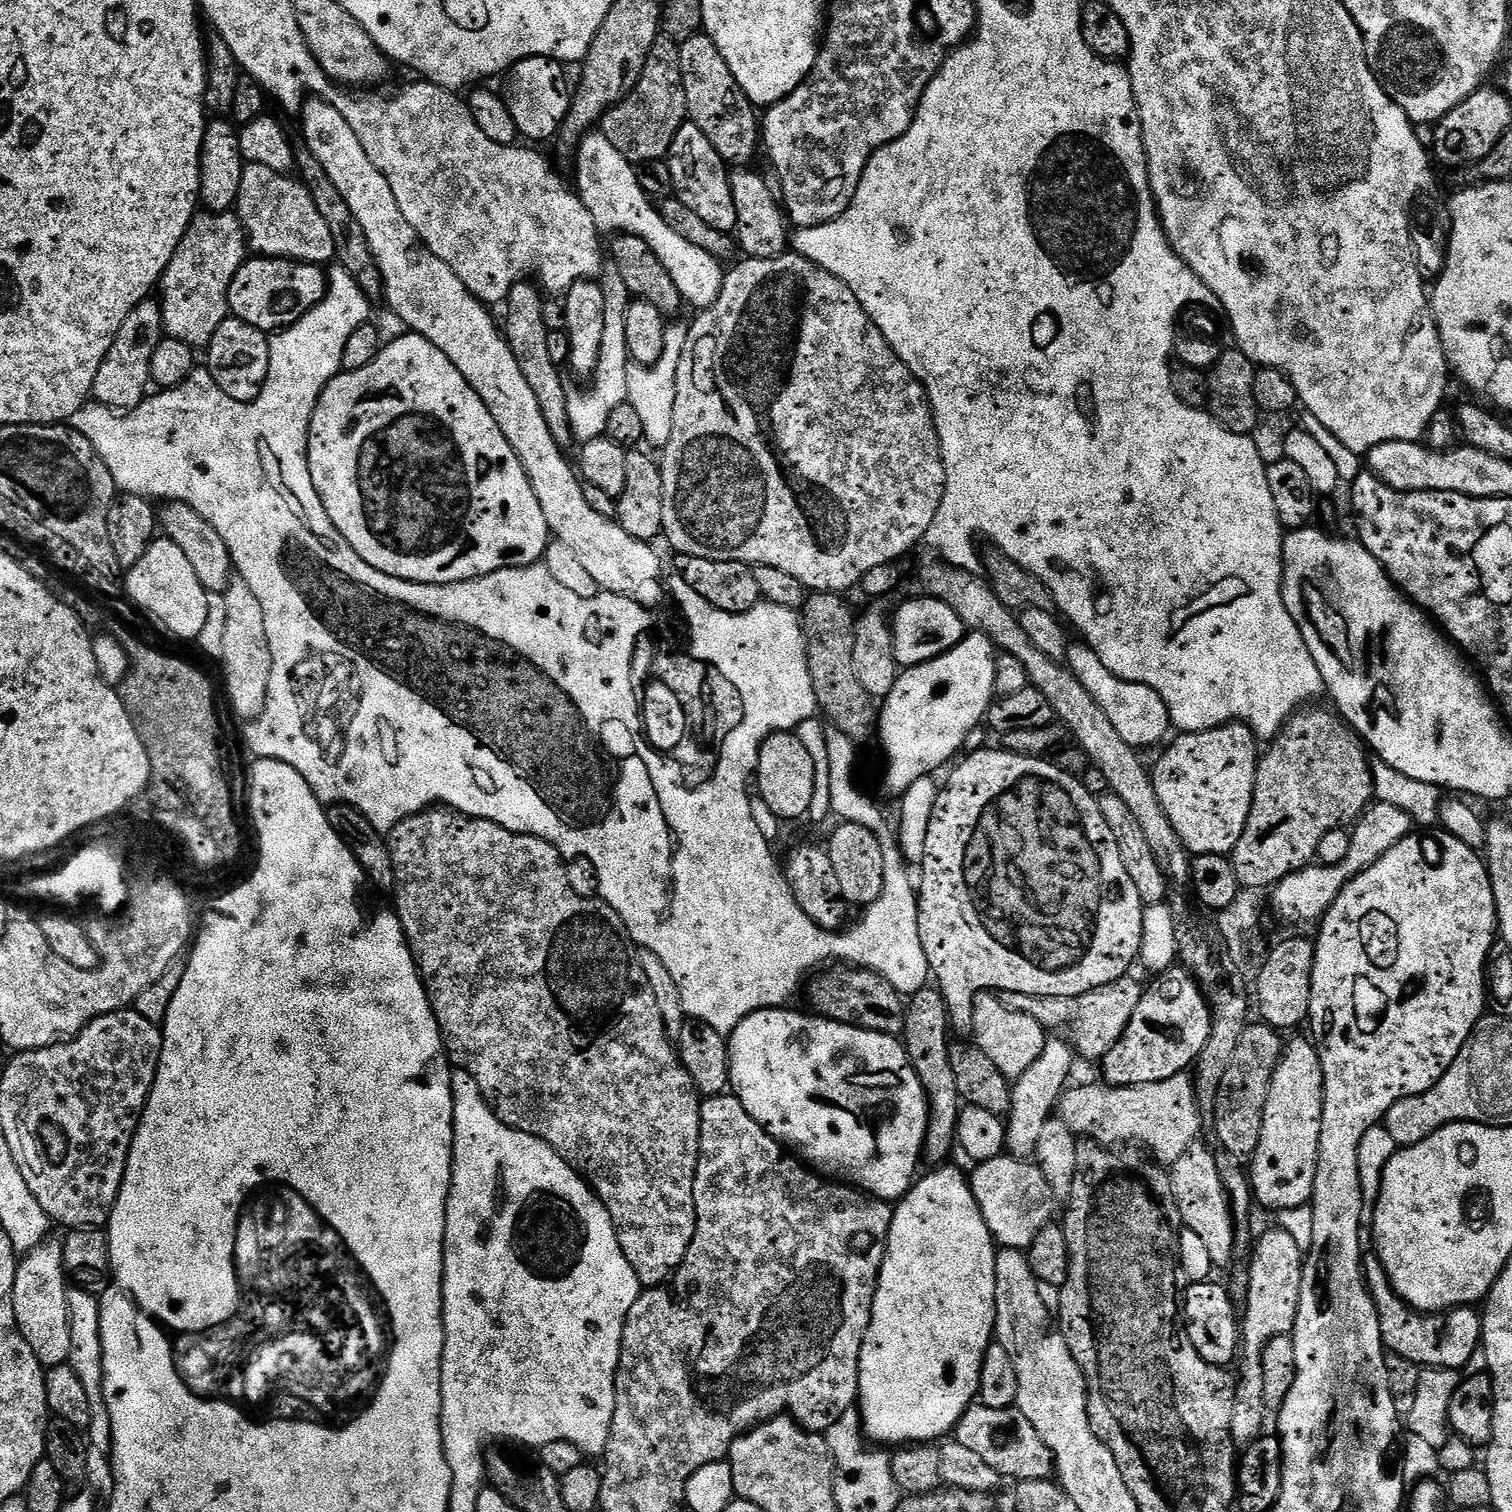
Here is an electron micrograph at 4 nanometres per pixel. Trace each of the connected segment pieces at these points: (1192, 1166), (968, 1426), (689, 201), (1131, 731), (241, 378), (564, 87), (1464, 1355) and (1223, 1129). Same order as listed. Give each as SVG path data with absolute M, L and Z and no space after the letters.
M1204 1142L1191 1144L1170 1166L1172 1189L1180 1211L1183 1227L1198 1234L1210 1252L1213 1265L1228 1264L1232 1251L1238 1248L1236 1242L1236 1221L1232 1219L1232 1208L1228 1205L1228 1191L1218 1172L1216 1152L1208 1149Z
M982 1402L973 1403L972 1407L967 1408L962 1414L962 1418L956 1423L954 1429L954 1440L977 1453L987 1465L992 1466L1003 1478L1012 1482L1022 1480L1051 1480L1054 1476L1056 1457L1052 1455L1050 1446L1042 1442L1038 1435L1038 1430L1034 1430L1032 1423L1026 1419L1026 1414L1022 1414L1019 1408L991 1408Z
M685 122L678 130L666 159L670 166L675 199L690 206L690 210L694 210L694 214L698 214L698 218L702 218L709 226L714 226L714 230L735 233L738 210L734 210L730 168L718 150L714 150L710 138L706 138L696 124Z
M1069 643L1066 666L1074 674L1074 678L1078 678L1082 686L1086 686L1086 694L1090 694L1090 698L1094 698L1094 702L1102 706L1102 714L1110 718L1110 723L1114 730L1118 730L1122 742L1137 750L1145 750L1144 748L1154 747L1167 732L1170 732L1170 713L1166 702L1162 702L1159 694L1150 690L1150 686L1142 686L1138 682L1130 682L1110 674L1110 670L1102 666L1102 658L1094 654L1089 644Z
M229 318L222 322L222 326L218 326L218 330L214 330L214 338L208 343L206 371L230 398L248 404L260 397L260 390L268 380L271 349L269 337L261 328Z
M545 56L524 59L513 67L508 79L506 101L514 118L519 135L530 140L552 139L559 133L566 114L571 108L572 86L568 84L567 72L558 60Z
M1368 1254L1364 1257L1364 1281L1368 1284L1368 1289L1370 1294L1374 1298L1374 1306L1378 1310L1378 1322L1382 1326L1382 1338L1384 1339L1385 1349L1393 1356L1401 1356L1403 1360L1409 1360L1411 1364L1419 1366L1421 1369L1425 1368L1450 1368L1453 1370L1464 1370L1464 1367L1471 1362L1472 1359L1477 1359L1478 1353L1482 1348L1482 1337L1484 1335L1484 1321L1482 1319L1481 1313L1477 1311L1475 1307L1465 1306L1463 1308L1454 1308L1447 1312L1420 1312L1416 1308L1411 1308L1407 1302L1402 1299L1396 1292L1394 1286L1390 1282L1390 1278L1386 1274L1386 1270L1382 1266L1380 1257L1375 1254Z
M1263 1022L1249 1023L1248 1029L1238 1041L1234 1050L1234 1058L1230 1058L1230 1066L1222 1077L1220 1089L1216 1095L1216 1136L1220 1139L1219 1147L1237 1158L1251 1158L1258 1150L1258 1142L1262 1138L1262 1122L1264 1121L1264 1107L1268 1101L1268 1091L1272 1081L1272 1071L1280 1065L1282 1055L1281 1033Z

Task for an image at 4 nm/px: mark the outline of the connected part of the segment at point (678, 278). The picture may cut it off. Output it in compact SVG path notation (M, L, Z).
M603 130L589 132L580 141L575 152L574 188L579 192L580 201L586 206L586 210L590 210L590 218L594 218L601 233L637 236L645 240L654 250L654 254L662 258L662 266L666 266L670 278L674 278L674 286L678 286L684 300L689 305L693 304L696 310L709 308L724 285L725 265L706 254L706 250L686 242L682 234L674 234L674 230L670 230L659 207L636 180L636 168L625 156L618 154L618 150L614 150L610 138L606 138Z

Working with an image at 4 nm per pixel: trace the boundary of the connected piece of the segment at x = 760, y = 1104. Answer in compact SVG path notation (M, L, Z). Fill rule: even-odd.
M791 1007L763 1008L738 1022L738 1026L727 1037L729 1050L729 1078L734 1095L746 1106L746 1114L754 1118L765 1130L779 1140L785 1149L791 1150L805 1165L811 1166L817 1173L828 1178L839 1178L851 1182L861 1192L866 1192L878 1200L899 1202L912 1188L917 1179L916 1167L921 1167L924 1151L924 1134L928 1125L928 1100L922 1090L922 1082L914 1074L900 1076L900 1068L896 1065L896 1052L888 1048L889 1037L881 1032L871 1032L855 1028L849 1024L840 1024L836 1020L817 1018L804 1012L791 1012ZM880 1092L884 1095L884 1117L880 1120Z

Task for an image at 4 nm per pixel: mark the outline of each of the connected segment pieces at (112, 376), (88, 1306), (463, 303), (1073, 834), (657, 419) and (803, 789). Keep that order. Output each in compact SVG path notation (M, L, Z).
M149 298L141 302L122 322L122 330L114 338L114 346L98 366L98 378L94 378L92 396L95 403L113 410L131 410L143 402L150 392L150 358L158 350L158 342L165 335L159 303Z
M80 1286L69 1287L68 1290L68 1309L70 1310L70 1358L68 1363L71 1364L74 1374L80 1376L82 1386L86 1390L86 1398L90 1398L90 1422L86 1429L86 1438L88 1444L101 1447L105 1451L112 1449L112 1422L108 1407L104 1401L104 1367L102 1366L102 1338L100 1337L100 1302L94 1295L91 1296L91 1291L85 1290Z
M319 98L305 100L303 116L303 143L307 144L314 158L322 162L326 174L330 174L330 182L338 186L342 198L346 198L346 206L350 206L354 218L358 218L358 223L362 225L366 242L374 254L374 262L382 274L383 299L388 300L393 314L408 327L405 329L438 346L438 350L442 350L442 354L446 354L446 358L450 358L450 362L458 366L458 374L462 374L462 378L470 382L478 398L482 398L486 410L490 410L494 422L498 422L498 430L506 434L506 442L510 442L526 474L532 480L534 494L538 494L538 506L542 506L542 514L546 514L549 533L555 539L566 542L570 550L574 550L574 554L582 562L582 567L594 577L594 582L598 582L601 590L614 592L618 596L631 596L632 599L641 602L652 602L648 600L654 599L659 594L660 588L662 592L662 584L659 584L660 560L652 549L653 545L647 540L630 538L630 534L622 530L619 522L612 518L607 520L588 501L589 493L577 469L573 465L572 468L568 465L568 460L564 457L567 456L565 449L560 448L558 442L554 442L554 434L550 434L549 428L546 427L546 418L542 418L538 397L534 395L534 390L530 390L530 382L526 382L526 377L522 374L522 366L518 366L518 358L514 358L501 325L499 323L496 325L496 320L488 313L491 311L484 301L470 294L470 290L466 290L462 278L458 278L458 274L454 274L454 270L450 270L450 266L446 266L442 258L434 255L418 238L414 226L406 222L402 210L398 210L398 198L394 198L394 190L390 190L390 182L386 182L382 170L378 170L378 166L370 162L366 150L362 150L362 142L358 142L358 134L354 134L353 128L350 127L350 122L346 122L346 118L342 118L342 114L338 114L338 110L334 110L332 104Z
M999 747L984 748L981 752L972 752L952 773L948 776L948 781L943 782L939 789L939 796L934 806L933 814L930 817L929 830L926 831L925 856L922 867L918 872L918 903L920 905L920 913L918 914L918 926L920 927L920 937L922 938L922 950L926 950L926 958L928 959L928 967L933 977L940 976L938 981L939 987L946 990L946 999L948 1001L948 1014L953 1021L969 1019L972 1004L981 992L991 990L996 994L1005 992L1013 992L1014 994L1026 994L1027 996L1081 996L1095 988L1101 988L1107 984L1115 984L1116 981L1129 975L1133 970L1132 963L1137 963L1140 947L1142 946L1142 918L1146 905L1142 902L1142 898L1138 898L1138 890L1134 887L1134 882L1130 882L1130 874L1126 874L1126 866L1122 866L1122 854L1118 850L1118 842L1114 838L1114 834L1110 830L1110 826L1106 826L1106 818L1102 818L1102 810L1097 797L1089 794L1084 788L1083 783L1073 773L1064 772L1058 766L1054 766L1045 760L1035 760L1034 758L1026 758L1019 756L1013 752L1005 752Z
M680 322L668 324L666 330L666 346L662 350L662 358L656 364L629 363L626 370L626 403L634 406L642 422L644 440L652 443L656 450L663 450L670 442L670 430L674 430L674 394L676 393L676 375L678 374L678 358L682 358L682 350L686 346L688 329Z
M774 732L767 736L760 747L756 763L754 784L760 787L764 804L780 820L796 820L807 817L810 801L814 798L814 762L806 746L792 732Z

